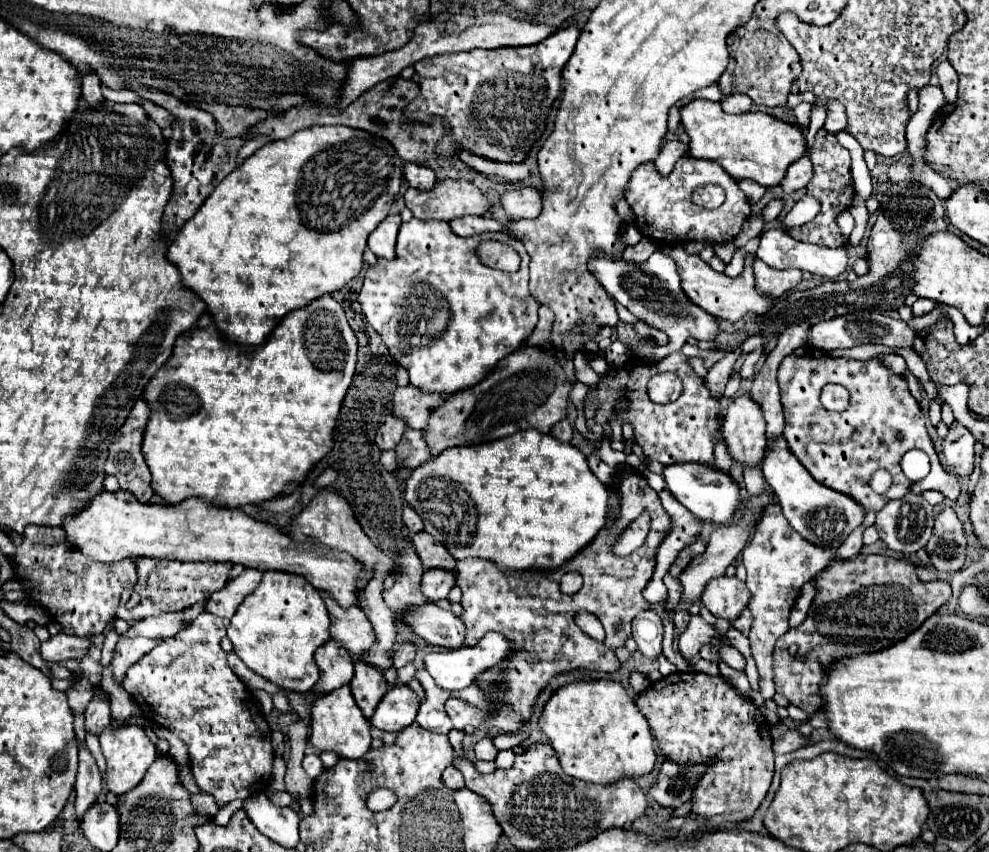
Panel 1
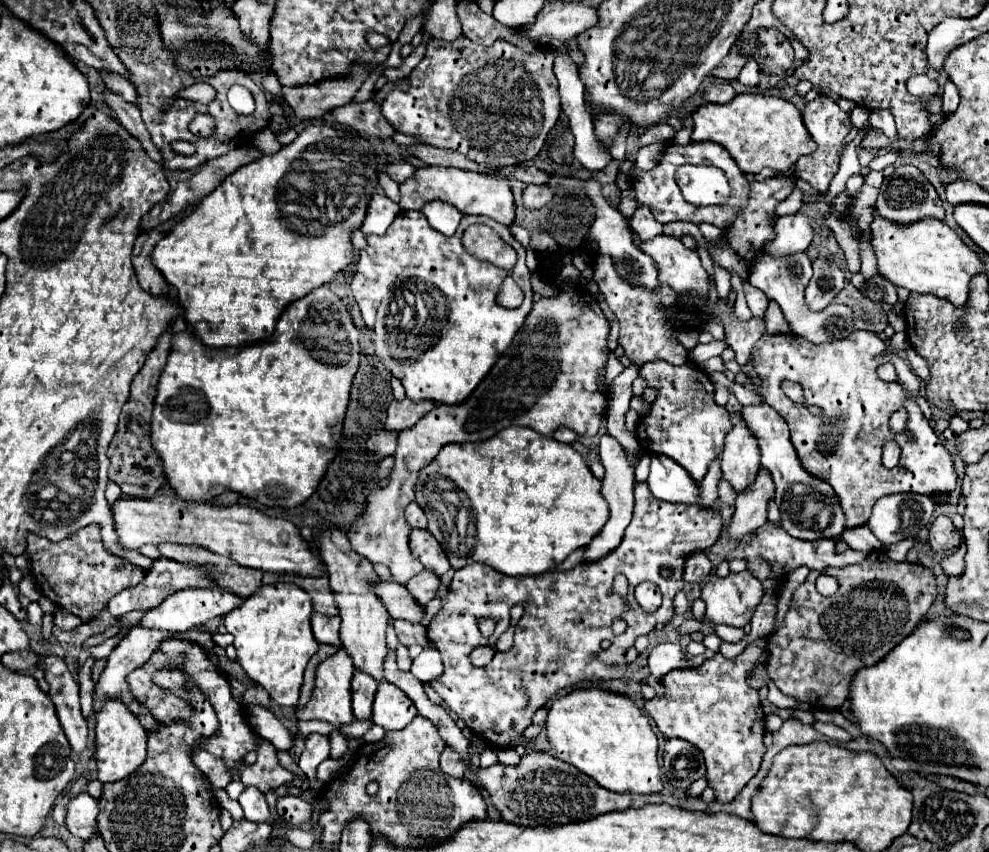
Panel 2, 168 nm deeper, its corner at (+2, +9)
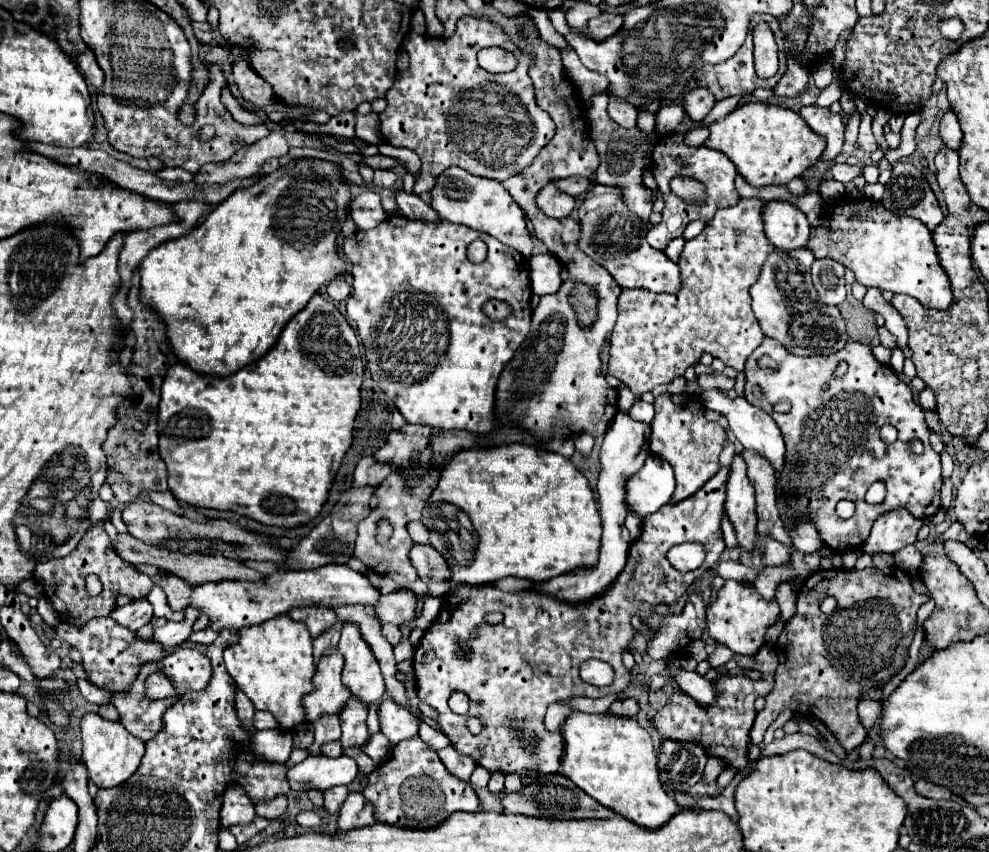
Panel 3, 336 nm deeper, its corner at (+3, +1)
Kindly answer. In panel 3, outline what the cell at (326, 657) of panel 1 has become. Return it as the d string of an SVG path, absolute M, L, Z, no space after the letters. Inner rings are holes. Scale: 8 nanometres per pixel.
M313 605L313 607L295 607L287 615L293 621L303 621L307 625L311 637L317 637L319 633L323 633L325 629L329 629L337 621L337 617L331 609L317 607L317 605Z

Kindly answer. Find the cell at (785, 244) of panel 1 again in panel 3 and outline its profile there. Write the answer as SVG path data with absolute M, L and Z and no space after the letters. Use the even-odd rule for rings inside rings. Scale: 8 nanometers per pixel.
M769 201L763 205L763 225L765 237L777 249L805 247L811 231L805 213L783 201Z

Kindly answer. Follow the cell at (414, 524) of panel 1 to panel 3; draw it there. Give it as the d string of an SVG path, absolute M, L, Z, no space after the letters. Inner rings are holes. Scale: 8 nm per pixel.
M413 521L411 525L407 525L407 531L409 531L409 535L411 535L411 539L413 539L415 543L421 543L421 545L429 543L429 533L427 533L427 529L421 525L421 521Z

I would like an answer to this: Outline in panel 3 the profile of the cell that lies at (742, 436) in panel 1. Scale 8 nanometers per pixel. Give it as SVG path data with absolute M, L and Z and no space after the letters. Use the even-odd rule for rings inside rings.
M737 453L731 463L731 475L727 481L725 511L737 533L739 547L745 551L757 549L757 513L755 513L755 489L747 481L743 457Z

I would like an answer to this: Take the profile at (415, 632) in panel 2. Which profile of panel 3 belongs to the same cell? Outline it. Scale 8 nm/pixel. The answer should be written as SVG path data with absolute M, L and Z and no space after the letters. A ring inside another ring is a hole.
M391 623L381 625L381 631L383 631L383 637L385 637L391 645L397 645L397 643L399 643L401 633L399 633L399 627L397 627L397 625L391 625Z

